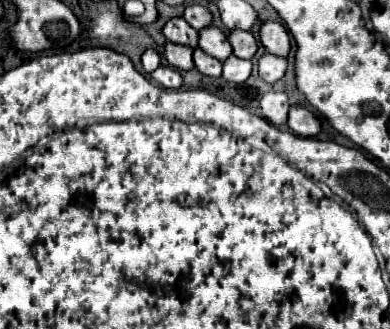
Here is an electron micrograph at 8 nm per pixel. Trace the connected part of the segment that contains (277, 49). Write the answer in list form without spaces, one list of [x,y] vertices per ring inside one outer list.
[[[264,21],[260,25],[260,43],[266,47],[268,53],[272,55],[280,55],[286,57],[290,51],[290,35],[284,29],[282,23],[276,21]]]

